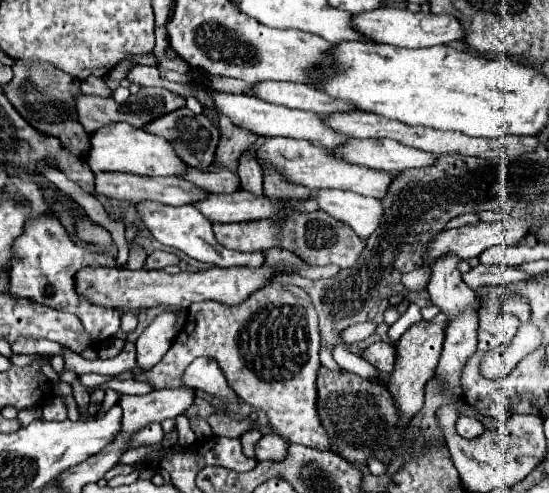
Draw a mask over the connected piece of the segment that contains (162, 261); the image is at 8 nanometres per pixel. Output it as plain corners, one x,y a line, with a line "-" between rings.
154,251
148,259
146,259
146,269
164,269
168,265
178,265
178,257
174,253
166,253
166,251

